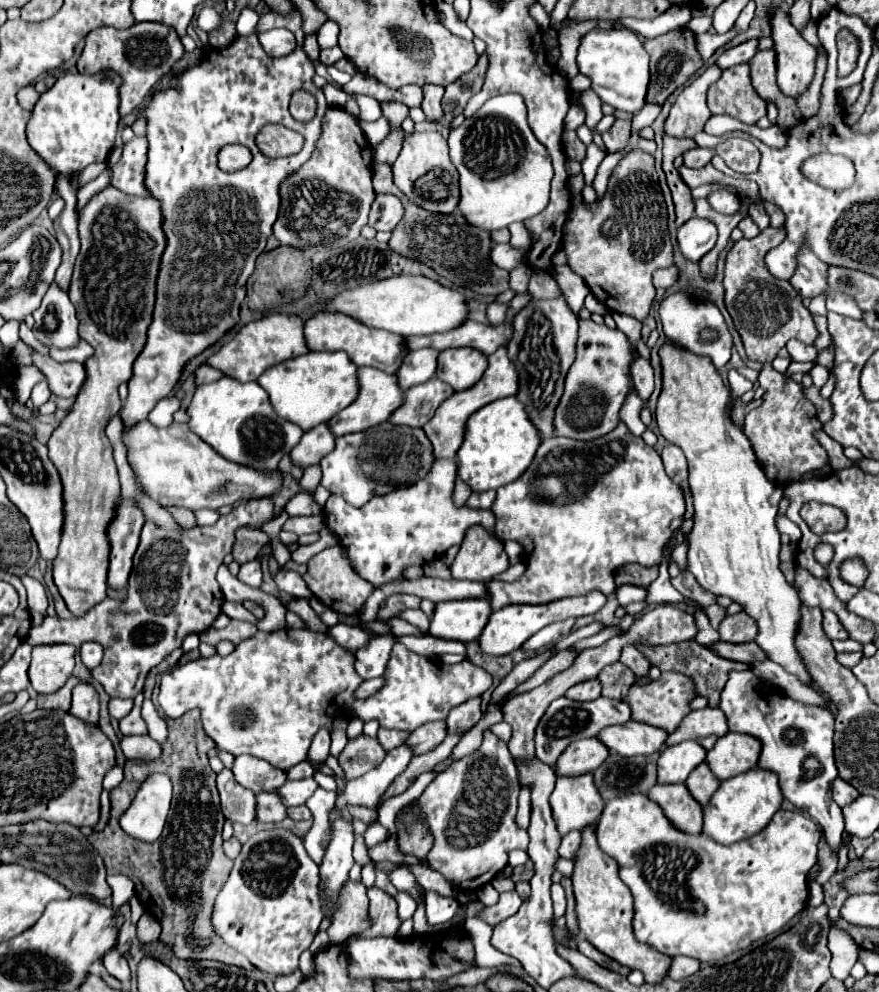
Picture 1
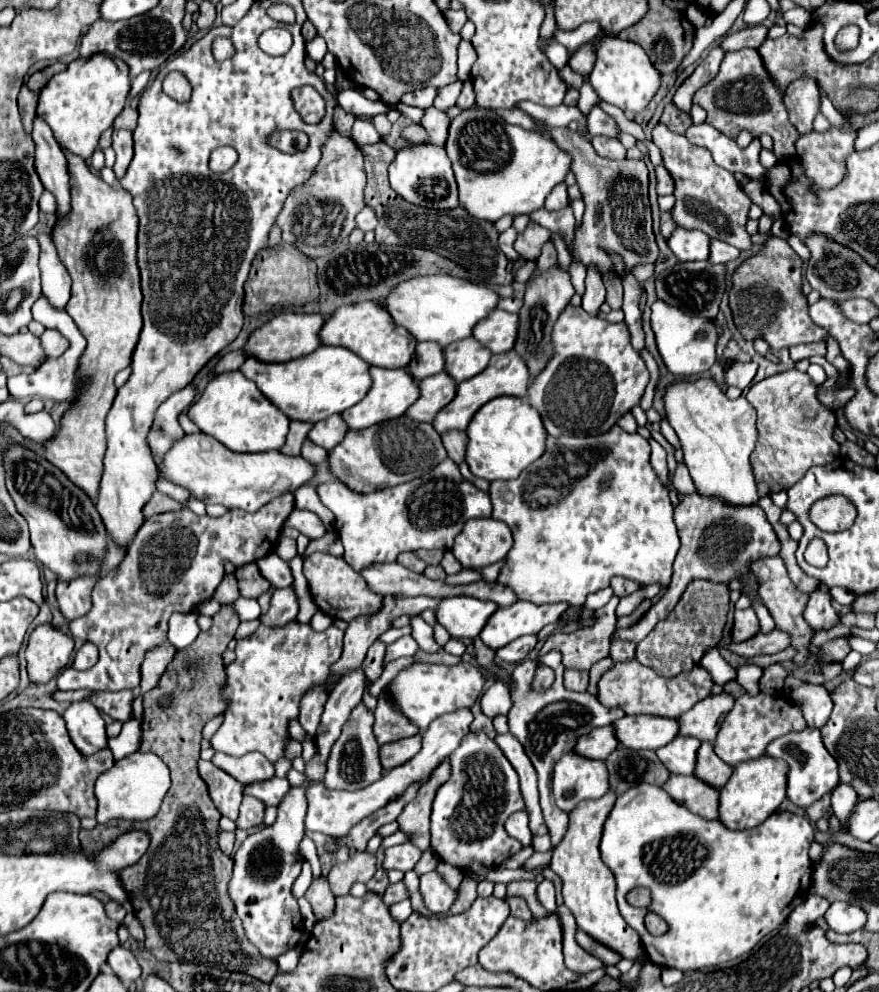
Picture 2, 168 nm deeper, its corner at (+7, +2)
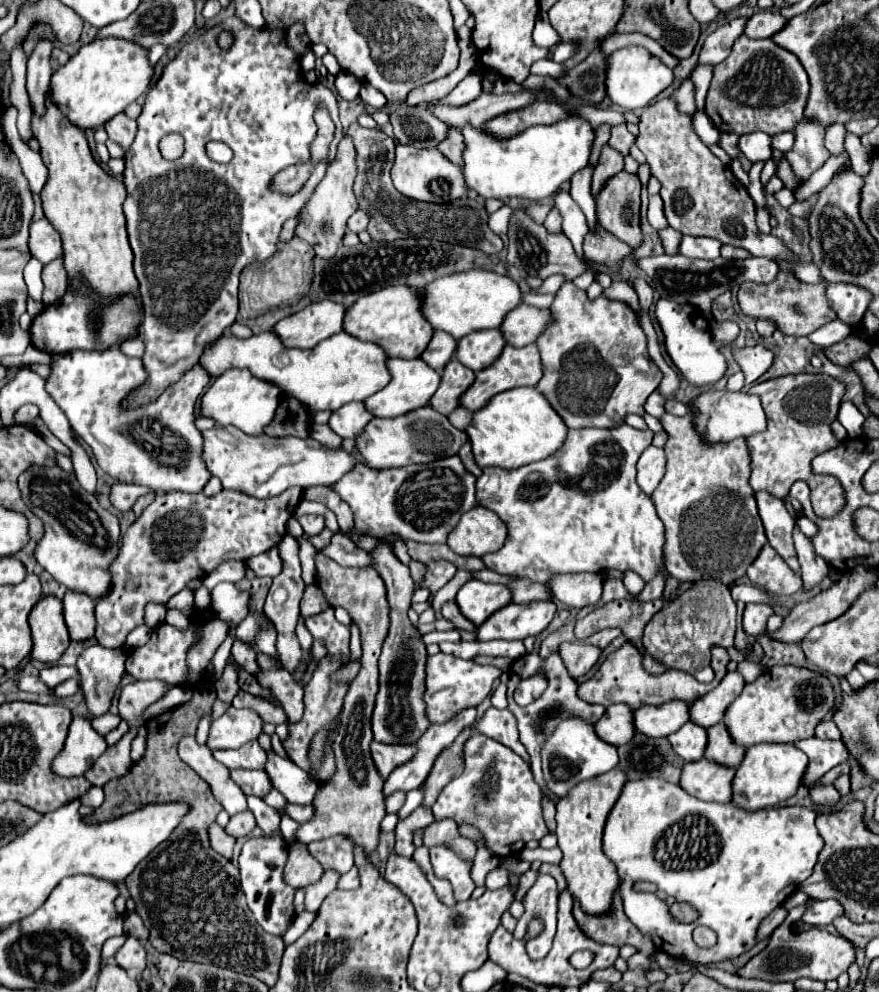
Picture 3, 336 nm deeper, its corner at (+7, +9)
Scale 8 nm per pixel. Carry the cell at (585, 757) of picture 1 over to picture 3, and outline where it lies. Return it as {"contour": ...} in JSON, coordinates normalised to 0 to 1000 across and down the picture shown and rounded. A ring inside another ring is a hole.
{"contour":[[[695,710],[688,716],[686,724],[677,728],[677,740],[695,752],[706,752],[709,748],[718,746],[722,740],[718,714],[709,710]]]}

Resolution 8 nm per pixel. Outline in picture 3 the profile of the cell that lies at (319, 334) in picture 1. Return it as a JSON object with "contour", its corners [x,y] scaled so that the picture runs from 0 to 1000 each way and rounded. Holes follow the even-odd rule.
{"contour":[[[440,288],[427,296],[411,298],[402,308],[395,310],[390,333],[408,343],[418,343],[433,349],[443,361],[463,361],[463,363],[477,361],[479,355],[486,351],[486,345],[490,343],[490,337],[493,337],[488,325],[481,323],[477,315],[477,292],[468,292],[465,288]]]}

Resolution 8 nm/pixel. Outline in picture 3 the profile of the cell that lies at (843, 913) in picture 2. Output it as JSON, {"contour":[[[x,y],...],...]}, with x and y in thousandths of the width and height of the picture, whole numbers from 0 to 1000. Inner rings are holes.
{"contour":[[[932,907],[923,915],[918,915],[918,919],[914,921],[914,929],[923,931],[923,933],[939,933],[939,931],[945,931],[950,925],[954,925],[959,921],[961,919],[959,919],[957,909]]]}

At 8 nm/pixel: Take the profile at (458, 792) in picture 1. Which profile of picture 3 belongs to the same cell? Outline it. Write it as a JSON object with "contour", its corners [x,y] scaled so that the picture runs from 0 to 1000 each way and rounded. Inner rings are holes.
{"contour":[[[538,740],[527,752],[527,766],[527,780],[502,796],[493,813],[497,827],[513,825],[520,831],[540,833],[547,839],[552,855],[568,865],[588,863],[602,847],[615,847],[622,841],[615,815],[618,800],[593,762],[565,746]]]}

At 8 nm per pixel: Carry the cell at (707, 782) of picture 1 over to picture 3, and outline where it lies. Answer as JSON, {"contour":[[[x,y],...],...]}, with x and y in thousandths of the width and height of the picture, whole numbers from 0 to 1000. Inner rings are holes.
{"contour":[[[823,728],[809,732],[804,736],[804,754],[802,754],[802,764],[813,768],[813,770],[820,770],[820,772],[827,772],[827,774],[838,774],[848,762],[848,754],[845,752],[838,752],[832,742],[827,740],[827,734]]]}

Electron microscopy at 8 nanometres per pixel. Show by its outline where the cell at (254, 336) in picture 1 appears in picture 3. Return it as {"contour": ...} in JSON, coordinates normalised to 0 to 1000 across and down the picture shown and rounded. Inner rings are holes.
{"contour":[[[365,302],[340,313],[338,317],[317,323],[311,329],[311,335],[327,351],[352,353],[358,351],[365,343],[388,335],[390,317],[392,308]]]}

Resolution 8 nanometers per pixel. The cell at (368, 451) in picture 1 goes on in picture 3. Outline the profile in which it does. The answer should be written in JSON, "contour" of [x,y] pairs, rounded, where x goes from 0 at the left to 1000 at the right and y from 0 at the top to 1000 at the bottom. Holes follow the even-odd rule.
{"contour":[[[481,409],[452,421],[424,421],[404,442],[404,452],[411,458],[415,470],[424,474],[438,474],[465,468],[488,468],[509,462],[513,458],[520,458],[527,446],[531,446],[529,435],[515,431],[509,419],[488,413],[488,409]]]}

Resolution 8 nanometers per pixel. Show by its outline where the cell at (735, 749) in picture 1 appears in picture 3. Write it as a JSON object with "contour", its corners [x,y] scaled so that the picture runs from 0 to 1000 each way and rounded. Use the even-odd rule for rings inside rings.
{"contour":[[[879,671],[857,690],[845,694],[845,698],[827,714],[823,728],[829,742],[845,754],[879,748],[891,750],[925,742],[932,724],[945,720],[950,710],[952,706],[939,679],[907,671]]]}

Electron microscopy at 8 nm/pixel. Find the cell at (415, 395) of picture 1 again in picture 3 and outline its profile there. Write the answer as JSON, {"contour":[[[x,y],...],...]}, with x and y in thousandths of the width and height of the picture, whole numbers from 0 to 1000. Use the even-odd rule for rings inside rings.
{"contour":[[[518,361],[506,369],[502,377],[502,387],[499,393],[493,397],[488,403],[488,409],[506,419],[511,419],[520,411],[520,403],[536,389],[538,385],[538,373],[531,373],[527,367],[522,367]]]}

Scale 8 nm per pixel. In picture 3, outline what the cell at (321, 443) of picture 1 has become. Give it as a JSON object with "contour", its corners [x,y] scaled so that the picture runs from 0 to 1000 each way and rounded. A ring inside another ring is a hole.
{"contour":[[[397,405],[377,417],[372,427],[388,442],[404,442],[404,438],[408,438],[408,433],[413,433],[413,429],[422,421],[424,419],[415,413],[411,405]]]}

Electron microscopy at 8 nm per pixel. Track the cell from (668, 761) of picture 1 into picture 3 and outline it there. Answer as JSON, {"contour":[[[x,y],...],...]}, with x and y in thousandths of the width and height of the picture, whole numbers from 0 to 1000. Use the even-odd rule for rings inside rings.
{"contour":[[[779,728],[779,732],[775,732],[770,738],[761,740],[759,746],[763,748],[766,756],[779,768],[791,768],[791,766],[800,764],[800,758],[804,752],[804,738],[802,738],[802,734],[788,730],[788,728]]]}

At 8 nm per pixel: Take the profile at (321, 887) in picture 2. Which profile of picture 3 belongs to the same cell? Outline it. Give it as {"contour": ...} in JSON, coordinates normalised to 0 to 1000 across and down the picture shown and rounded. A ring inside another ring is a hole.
{"contour":[[[333,849],[329,857],[331,865],[327,869],[327,879],[324,879],[327,891],[333,895],[358,891],[367,883],[367,873],[352,861],[349,851]]]}

